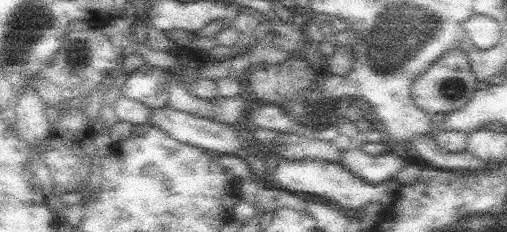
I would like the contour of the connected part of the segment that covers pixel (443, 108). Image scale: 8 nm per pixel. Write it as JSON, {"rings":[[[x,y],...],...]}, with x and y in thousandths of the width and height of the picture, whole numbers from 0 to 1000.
{"rings":[[[895,216],[870,246],[815,353],[811,422],[838,491],[854,509],[862,491],[880,496],[907,470],[949,371],[953,362],[935,332],[919,233],[911,216]]]}

